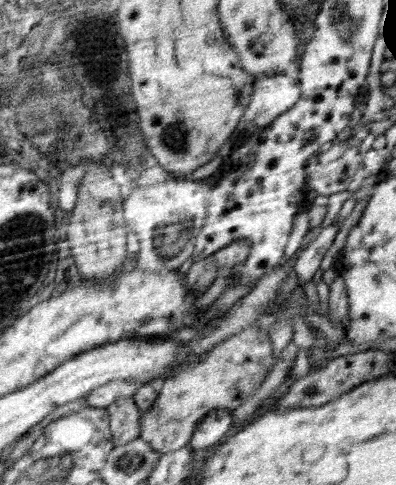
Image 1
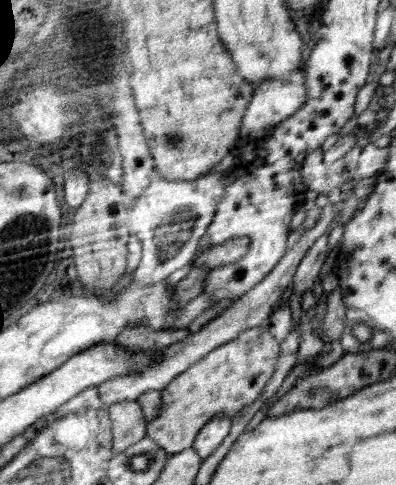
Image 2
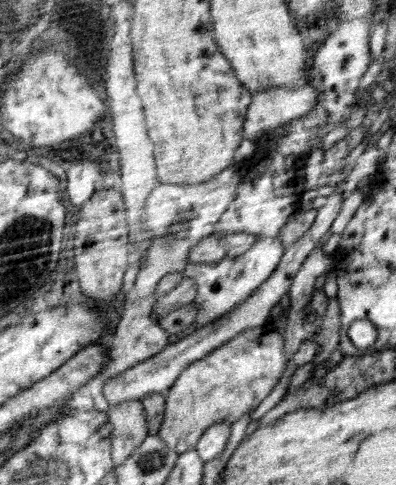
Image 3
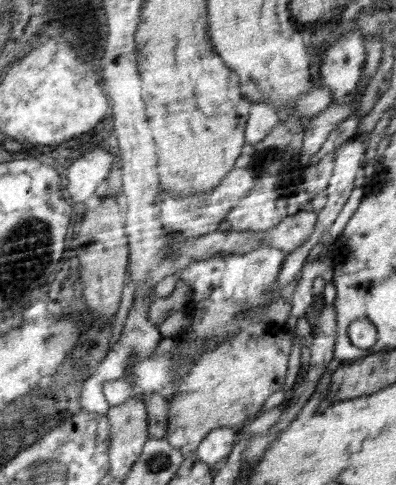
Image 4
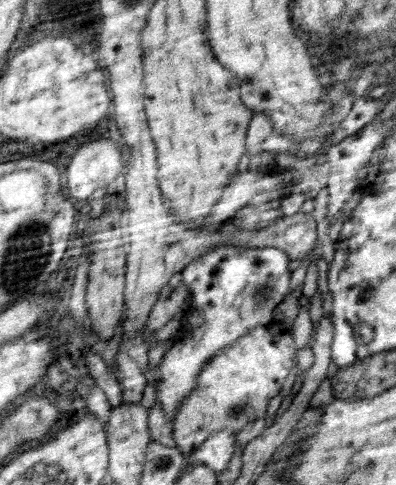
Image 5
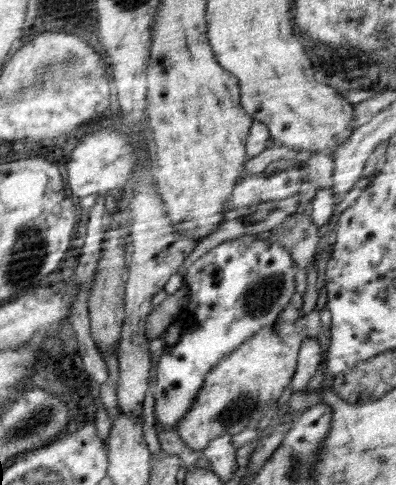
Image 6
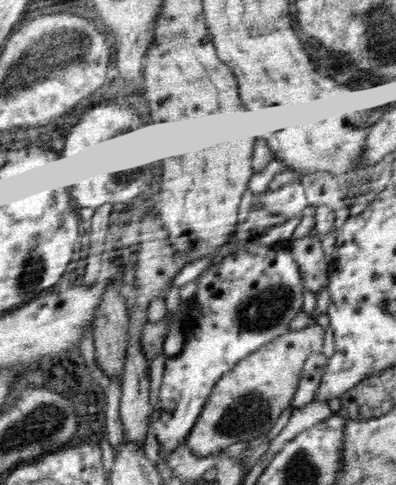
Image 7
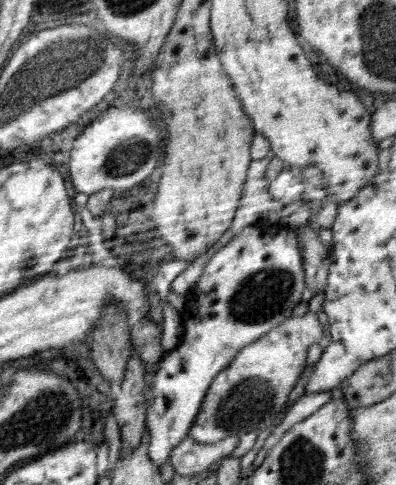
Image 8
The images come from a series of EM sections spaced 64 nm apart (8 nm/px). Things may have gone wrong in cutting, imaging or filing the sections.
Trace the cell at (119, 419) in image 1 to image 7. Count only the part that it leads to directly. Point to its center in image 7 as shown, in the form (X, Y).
(138, 484)

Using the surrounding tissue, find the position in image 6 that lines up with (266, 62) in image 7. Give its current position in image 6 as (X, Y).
(268, 70)

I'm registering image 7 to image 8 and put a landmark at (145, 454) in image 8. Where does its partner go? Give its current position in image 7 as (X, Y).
(148, 466)

